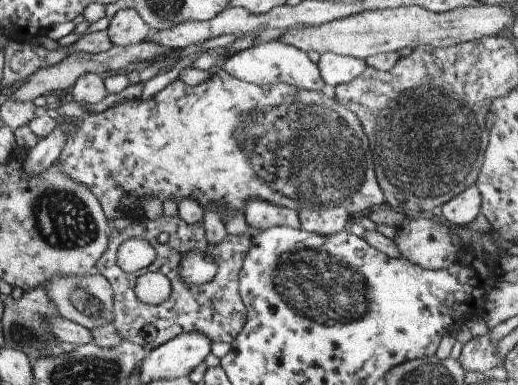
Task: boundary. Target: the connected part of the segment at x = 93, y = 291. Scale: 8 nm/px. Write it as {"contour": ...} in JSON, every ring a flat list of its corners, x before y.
{"contour":[[55,275,43,283,43,289,53,307,57,307,58,315,64,319,89,330,113,324,113,291,103,275]]}

